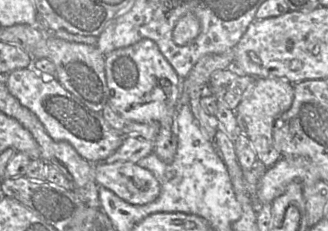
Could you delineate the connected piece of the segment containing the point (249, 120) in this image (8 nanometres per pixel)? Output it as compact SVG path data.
M257 78L235 109L238 133L244 134L249 139L258 161L268 168L282 158L274 147L273 128L275 121L291 107L293 98L293 83L280 78Z

